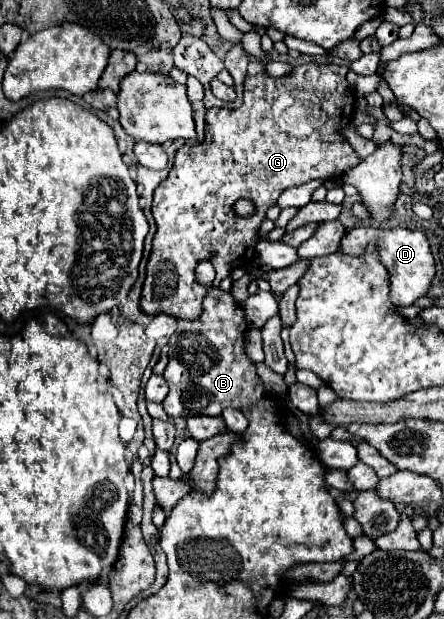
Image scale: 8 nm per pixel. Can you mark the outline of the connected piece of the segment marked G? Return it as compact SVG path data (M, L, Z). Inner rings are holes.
M305 63L293 69L293 73L271 79L265 73L247 77L245 79L245 99L239 109L209 109L207 111L207 127L205 127L205 141L195 147L181 147L175 153L175 163L169 171L169 177L155 189L153 195L153 219L157 223L157 233L153 239L153 249L147 263L147 279L141 293L141 309L147 315L171 315L175 319L189 319L195 321L195 317L201 317L203 313L203 299L209 293L209 287L203 287L195 281L195 267L201 261L211 261L217 277L213 287L217 289L219 283L229 277L233 267L245 267L251 263L251 259L257 259L257 253L253 253L253 245L259 243L259 227L265 219L265 213L271 205L277 203L279 195L297 185L305 185L313 179L321 181L333 181L339 179L351 165L359 163L359 155L355 149L337 135L339 127L345 127L353 121L355 111L355 95L349 91L349 85L345 81L347 67L339 65L315 65ZM281 93L293 93L303 101L313 101L321 107L321 125L319 129L305 139L299 139L279 127L275 121L275 101ZM239 199L249 199L255 205L255 213L247 217L239 217L235 213L235 203Z

